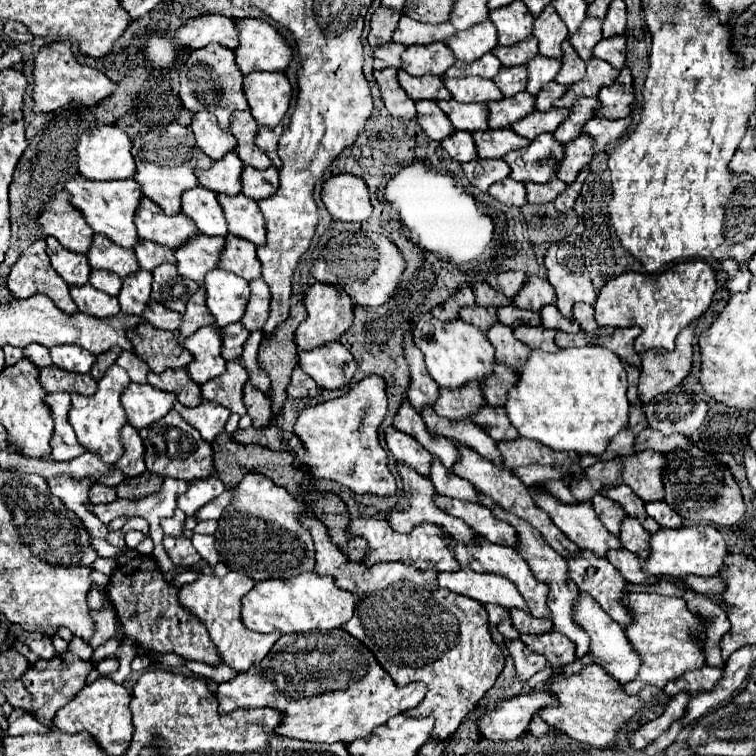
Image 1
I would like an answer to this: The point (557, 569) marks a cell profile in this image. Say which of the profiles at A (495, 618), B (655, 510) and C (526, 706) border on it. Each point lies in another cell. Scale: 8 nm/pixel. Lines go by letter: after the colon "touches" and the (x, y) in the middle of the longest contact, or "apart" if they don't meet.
A: apart
B: apart
C: apart

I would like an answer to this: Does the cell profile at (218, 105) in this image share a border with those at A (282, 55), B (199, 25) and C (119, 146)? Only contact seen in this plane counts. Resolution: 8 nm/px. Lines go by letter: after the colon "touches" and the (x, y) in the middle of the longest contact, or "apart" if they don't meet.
A: touches (237, 64)
B: touches (211, 43)
C: apart

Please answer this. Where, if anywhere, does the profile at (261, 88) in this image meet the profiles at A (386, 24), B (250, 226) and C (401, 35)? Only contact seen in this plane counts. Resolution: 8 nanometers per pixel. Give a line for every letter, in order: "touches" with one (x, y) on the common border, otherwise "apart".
A: apart
B: apart
C: apart

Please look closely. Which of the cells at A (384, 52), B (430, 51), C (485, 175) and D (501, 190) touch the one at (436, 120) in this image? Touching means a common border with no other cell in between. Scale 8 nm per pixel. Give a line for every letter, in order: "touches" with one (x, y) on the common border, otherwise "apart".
A: apart
B: apart
C: apart
D: apart

